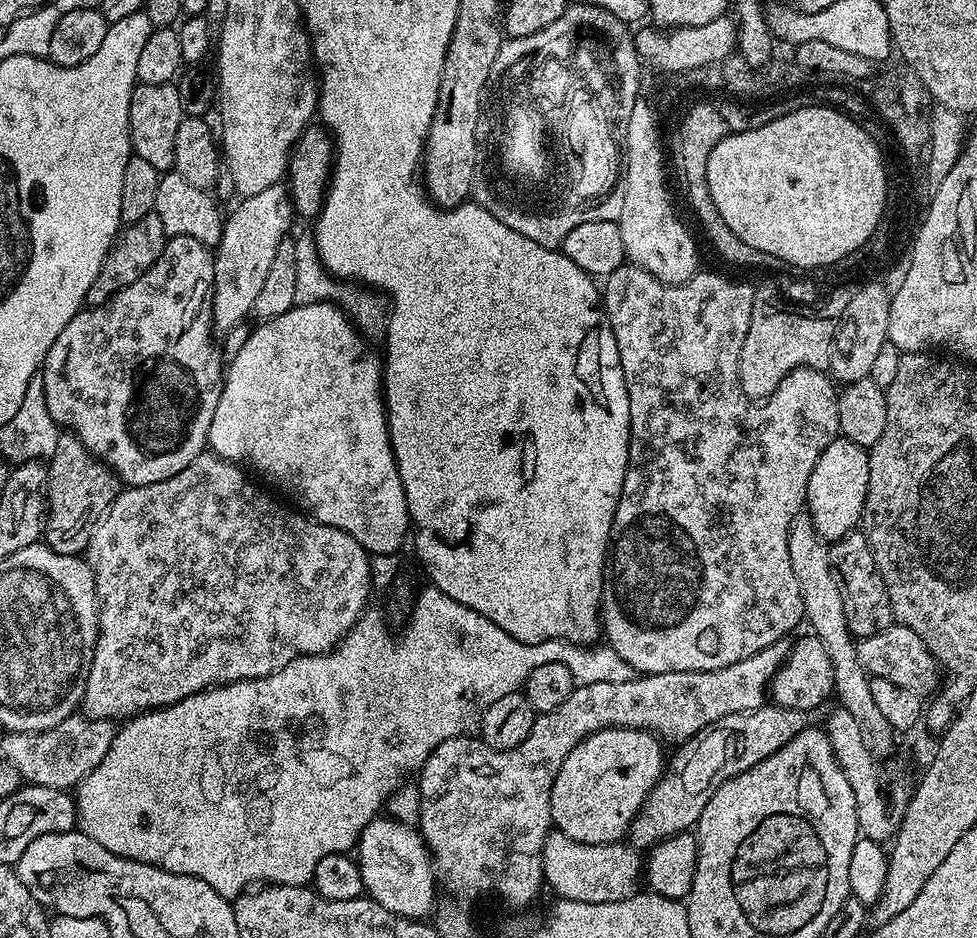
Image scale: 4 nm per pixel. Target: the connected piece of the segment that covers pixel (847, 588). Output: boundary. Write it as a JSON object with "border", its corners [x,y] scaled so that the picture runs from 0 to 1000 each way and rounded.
{"border":[[[883,566],[868,567],[855,577],[847,585],[852,611],[862,633],[862,646],[868,660],[868,670],[873,679],[894,678],[903,672],[912,670],[915,664],[913,643],[907,620],[903,616],[901,606],[895,599],[895,591],[890,586],[890,578]]]}

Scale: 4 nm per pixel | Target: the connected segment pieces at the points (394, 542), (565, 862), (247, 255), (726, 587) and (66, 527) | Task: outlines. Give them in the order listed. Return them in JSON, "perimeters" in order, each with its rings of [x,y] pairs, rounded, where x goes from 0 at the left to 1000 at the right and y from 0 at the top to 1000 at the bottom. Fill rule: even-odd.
{"perimeters":[[[[340,322],[302,325],[293,335],[263,346],[263,350],[247,365],[242,381],[232,389],[227,424],[223,424],[223,437],[219,437],[219,450],[215,450],[212,477],[228,490],[236,490],[238,495],[245,495],[259,504],[267,503],[272,511],[288,516],[292,525],[290,528],[300,529],[304,533],[302,536],[313,544],[314,549],[320,554],[340,560],[358,569],[358,574],[365,576],[381,593],[399,593],[408,590],[407,586],[412,582],[414,575],[417,571],[419,575],[420,571],[420,551],[411,510],[407,505],[397,462],[397,436],[391,413],[391,384],[388,378],[385,381],[386,372],[368,358],[365,351],[361,349],[360,342],[353,336],[351,328]]],[[[566,885],[555,898],[553,921],[557,924],[557,942],[565,946],[572,958],[588,962],[635,962],[650,955],[657,942],[657,913],[650,903],[641,901],[588,898],[588,893]]],[[[290,195],[281,196],[276,198],[272,203],[268,203],[265,207],[259,209],[251,209],[245,214],[247,217],[238,224],[237,227],[232,227],[229,236],[229,244],[227,245],[227,254],[225,259],[221,261],[219,265],[219,272],[217,278],[219,279],[219,318],[217,319],[217,349],[222,355],[233,354],[236,350],[242,350],[246,344],[249,343],[253,337],[259,336],[258,327],[260,326],[260,318],[264,318],[264,312],[268,309],[268,304],[272,301],[272,291],[276,288],[276,284],[280,280],[280,271],[285,269],[285,262],[293,255],[296,251],[295,247],[299,243],[299,235],[301,236],[301,223],[299,220],[299,210],[295,207],[295,201]]],[[[640,279],[636,286],[628,288],[620,295],[616,303],[616,323],[618,334],[622,337],[624,348],[628,352],[628,360],[633,365],[633,377],[635,378],[635,389],[637,399],[641,407],[641,420],[645,424],[645,471],[643,472],[643,500],[641,510],[637,518],[637,527],[633,539],[628,544],[628,557],[626,558],[626,574],[622,581],[622,595],[620,598],[620,609],[618,612],[618,638],[616,641],[616,678],[620,683],[621,690],[628,692],[633,701],[645,706],[645,710],[650,712],[655,719],[678,719],[679,716],[701,716],[710,714],[711,716],[726,716],[735,714],[739,710],[751,710],[751,706],[759,706],[759,701],[768,701],[768,697],[776,697],[788,684],[796,684],[803,681],[814,672],[823,661],[823,647],[821,646],[821,629],[817,625],[817,616],[813,616],[813,603],[809,603],[809,582],[807,581],[807,570],[809,569],[809,557],[812,550],[818,550],[824,545],[827,531],[827,515],[829,505],[833,505],[833,493],[850,475],[852,469],[860,465],[860,455],[858,454],[858,414],[850,404],[846,396],[837,392],[815,392],[792,416],[792,420],[787,422],[781,429],[767,426],[766,422],[759,416],[757,404],[755,403],[755,382],[759,377],[759,365],[764,365],[764,352],[768,352],[768,335],[772,326],[772,307],[771,304],[756,303],[753,299],[744,299],[741,294],[736,294],[733,290],[713,289],[711,294],[706,295],[697,303],[680,303],[669,292],[661,288],[652,286],[646,279]]],[[[62,459],[55,484],[48,487],[49,527],[47,530],[47,562],[43,568],[49,583],[59,591],[82,593],[89,585],[99,553],[111,545],[123,528],[123,509],[98,486],[75,461]]]]}

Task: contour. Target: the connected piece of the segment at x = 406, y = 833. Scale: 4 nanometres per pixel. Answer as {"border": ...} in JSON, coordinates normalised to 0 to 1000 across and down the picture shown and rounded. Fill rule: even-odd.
{"border":[[[386,872],[377,877],[368,887],[366,897],[366,920],[376,958],[387,962],[387,966],[395,966],[403,974],[414,977],[417,981],[433,982],[443,975],[448,963],[448,939],[446,928],[442,923],[442,910],[433,891],[421,878],[400,872]]]}

